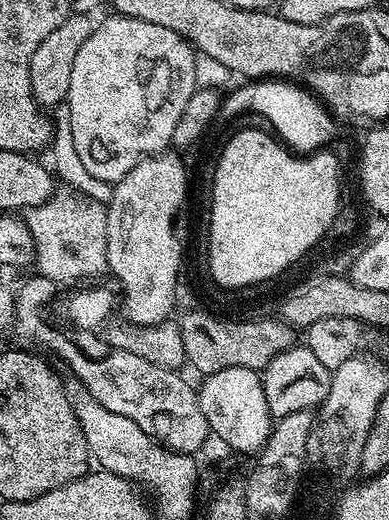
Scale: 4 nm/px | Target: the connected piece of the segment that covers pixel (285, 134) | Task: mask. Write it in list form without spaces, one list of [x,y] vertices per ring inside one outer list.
[[[256,80],[243,83],[243,86],[237,88],[229,95],[225,95],[222,100],[221,108],[218,111],[218,120],[231,121],[239,115],[243,115],[251,110],[267,119],[271,125],[270,128],[276,133],[276,136],[290,150],[301,155],[314,154],[315,152],[326,148],[336,133],[338,124],[329,109],[312,92],[298,84],[290,83],[288,80]]]

